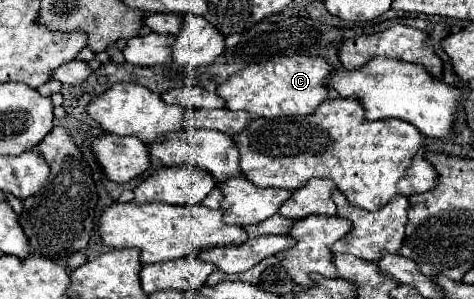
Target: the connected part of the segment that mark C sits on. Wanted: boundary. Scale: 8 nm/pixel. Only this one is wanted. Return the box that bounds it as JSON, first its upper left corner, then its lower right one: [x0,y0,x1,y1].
[217,57,333,117]

